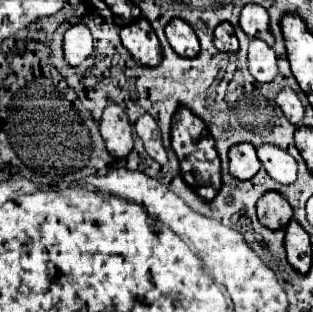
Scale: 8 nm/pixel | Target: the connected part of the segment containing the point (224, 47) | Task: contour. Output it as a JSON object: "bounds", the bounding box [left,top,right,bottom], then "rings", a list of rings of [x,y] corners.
{"bounds":[214,23,238,51],"rings":[[[220,23],[214,31],[214,45],[220,51],[238,51],[238,39],[230,23]]]}

